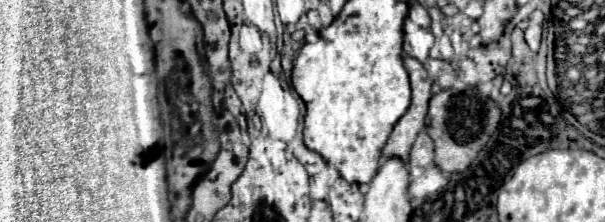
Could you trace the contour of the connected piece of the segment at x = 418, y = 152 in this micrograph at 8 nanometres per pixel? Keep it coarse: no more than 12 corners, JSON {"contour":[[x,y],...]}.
{"contour":[[422,130],[410,152],[410,166],[434,162],[434,142]]}

